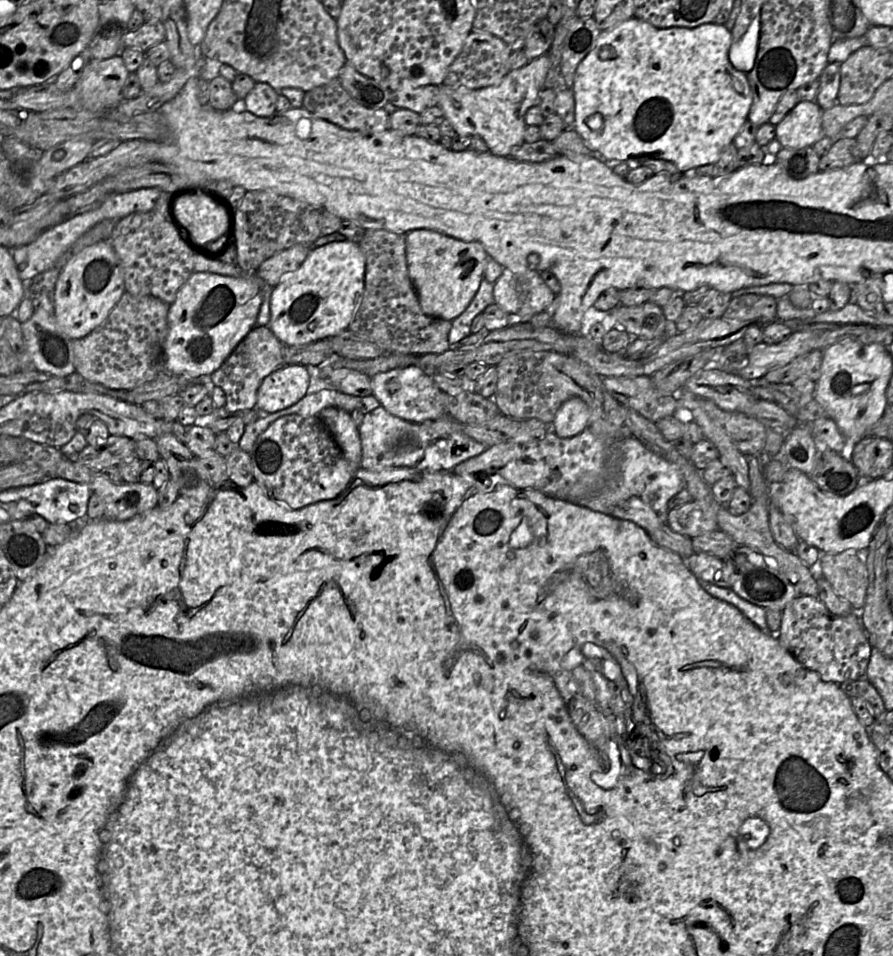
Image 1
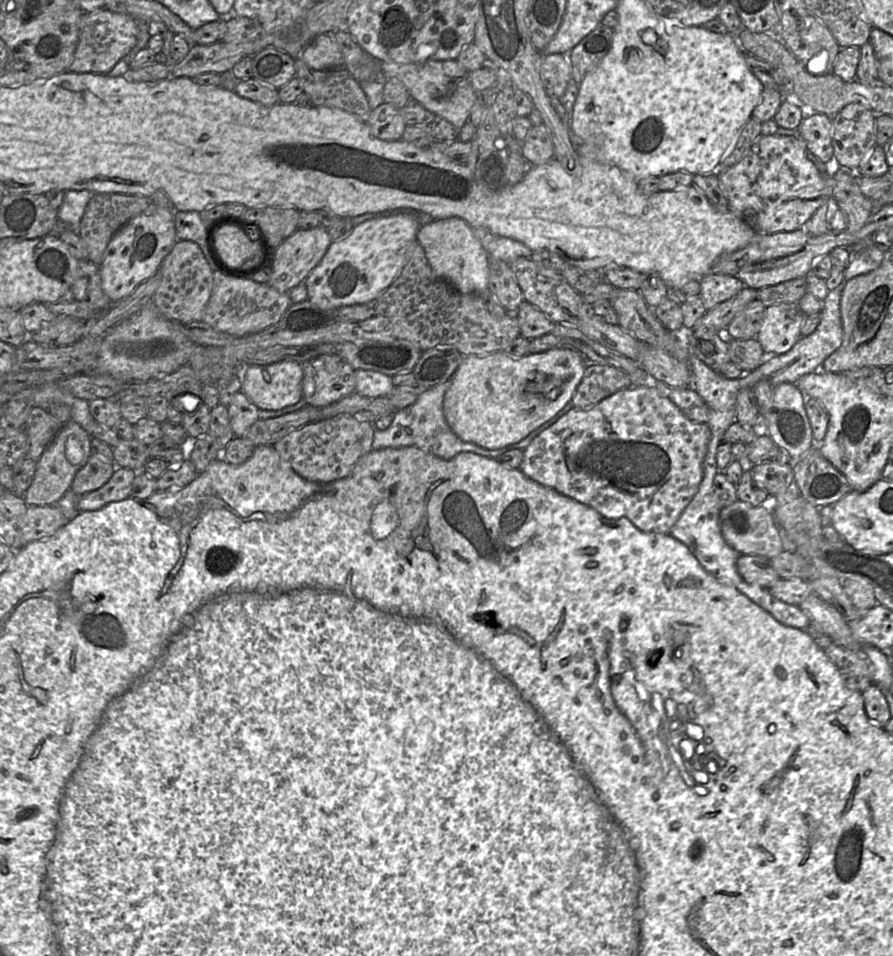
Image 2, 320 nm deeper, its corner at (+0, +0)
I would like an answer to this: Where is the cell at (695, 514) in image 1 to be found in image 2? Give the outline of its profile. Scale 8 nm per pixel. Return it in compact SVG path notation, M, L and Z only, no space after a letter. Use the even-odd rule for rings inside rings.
M737 500L721 509L719 524L724 540L739 554L759 555L772 559L785 551L769 504L767 506L751 506Z

